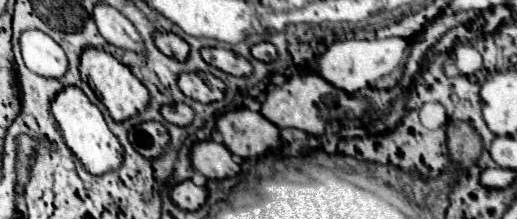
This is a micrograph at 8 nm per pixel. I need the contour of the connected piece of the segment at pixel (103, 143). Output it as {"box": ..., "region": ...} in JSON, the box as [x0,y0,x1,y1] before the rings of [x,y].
{"box":[52,86,124,176],"region":[[[76,86],[64,88],[52,102],[52,114],[62,128],[68,148],[78,156],[78,160],[86,166],[86,170],[90,174],[94,174],[94,176],[106,174],[110,170],[116,170],[122,164],[124,150],[122,150],[120,142],[106,126],[102,112],[84,96],[84,92],[80,88],[76,88]]]}

